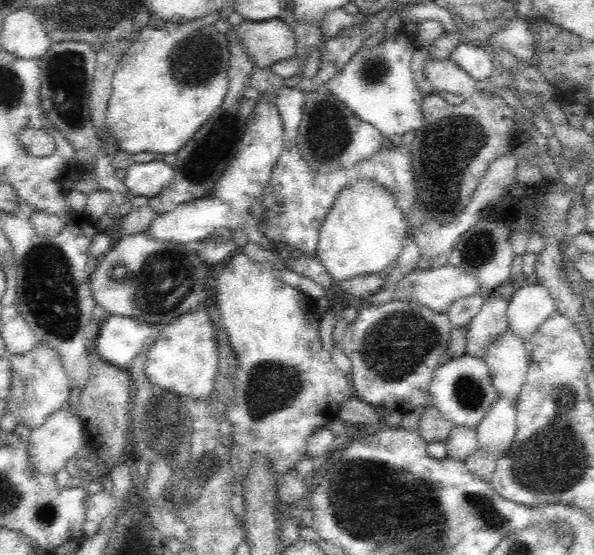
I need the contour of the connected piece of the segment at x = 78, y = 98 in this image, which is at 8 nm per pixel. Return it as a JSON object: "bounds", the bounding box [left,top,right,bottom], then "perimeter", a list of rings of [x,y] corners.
{"bounds":[38,41,103,156],"perimeter":[[[80,41],[51,43],[47,53],[38,59],[42,73],[40,103],[52,130],[60,131],[76,150],[93,149],[99,156],[103,154],[101,139],[97,136],[88,106],[96,68],[96,49],[91,49],[91,45]]]}

